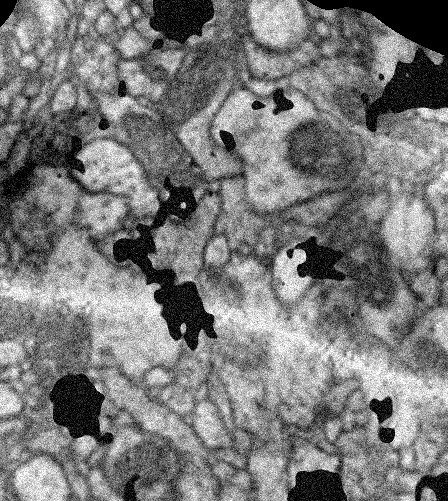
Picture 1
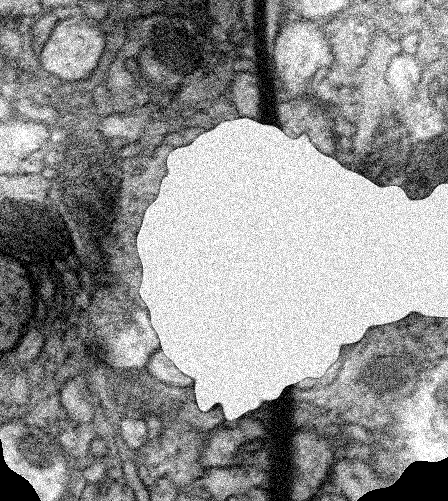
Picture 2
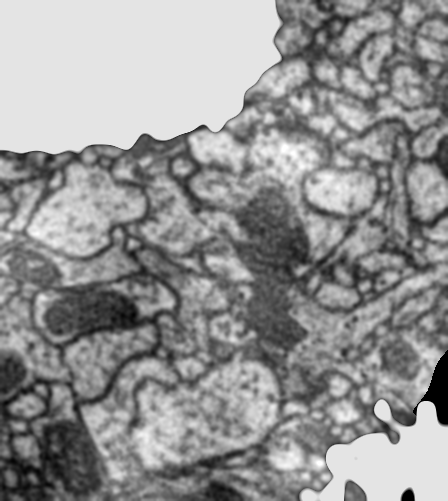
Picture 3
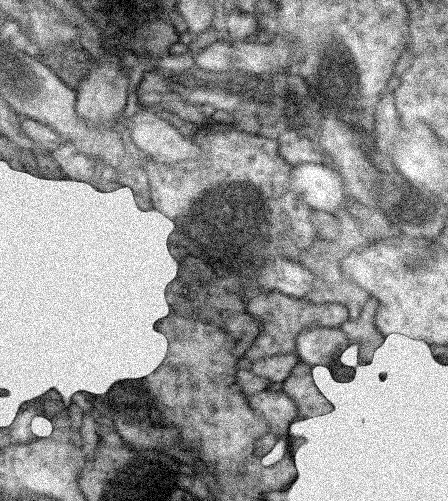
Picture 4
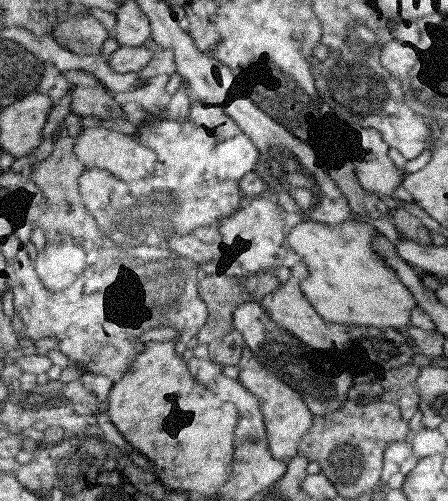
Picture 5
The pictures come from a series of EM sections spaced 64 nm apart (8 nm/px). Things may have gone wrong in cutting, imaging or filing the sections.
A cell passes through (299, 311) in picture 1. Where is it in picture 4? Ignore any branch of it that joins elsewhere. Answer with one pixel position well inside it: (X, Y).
(294, 149)

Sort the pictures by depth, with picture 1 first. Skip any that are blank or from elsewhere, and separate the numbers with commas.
1, 2, 4, 3, 5

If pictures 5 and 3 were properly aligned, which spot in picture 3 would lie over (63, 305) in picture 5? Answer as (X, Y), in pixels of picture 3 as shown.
(324, 330)

